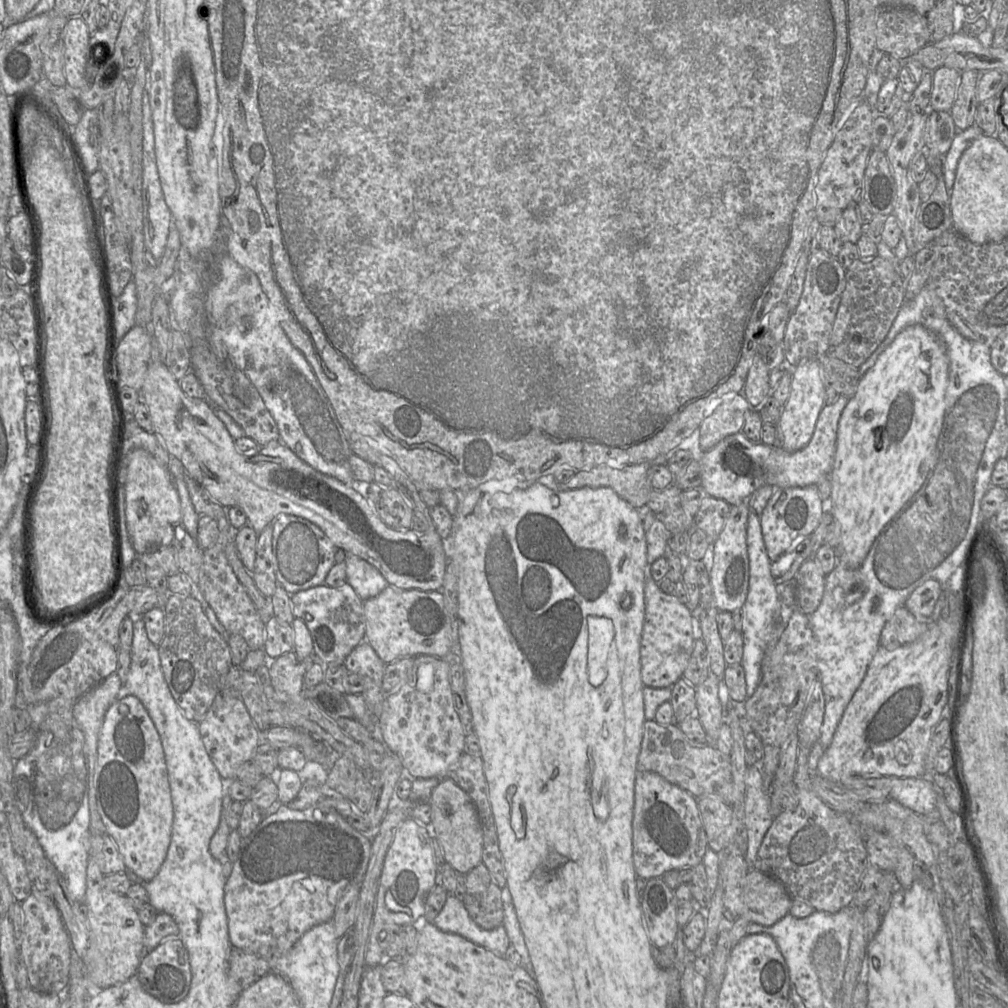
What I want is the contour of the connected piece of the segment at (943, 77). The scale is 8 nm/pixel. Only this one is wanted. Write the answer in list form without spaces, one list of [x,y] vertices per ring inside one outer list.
[[[941,66],[933,71],[931,110],[950,112],[960,83],[960,72]]]

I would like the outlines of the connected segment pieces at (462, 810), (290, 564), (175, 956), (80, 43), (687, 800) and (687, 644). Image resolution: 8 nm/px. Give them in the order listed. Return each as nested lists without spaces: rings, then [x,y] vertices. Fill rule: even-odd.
[[[443,778],[433,789],[429,803],[431,831],[440,842],[446,862],[459,874],[466,875],[482,862],[482,827],[473,801],[453,780]]]
[[[279,514],[273,521],[273,569],[276,575],[277,586],[281,585],[289,594],[293,595],[299,591],[322,585],[335,565],[335,555],[337,548],[326,534],[312,522],[298,516],[290,514]]]
[[[179,936],[162,941],[156,948],[146,951],[137,972],[143,989],[165,1004],[183,1000],[189,992],[192,973],[188,950]]]
[[[80,16],[69,18],[63,30],[63,58],[67,85],[71,88],[81,89],[86,84],[89,39],[85,21]]]
[[[637,769],[634,784],[632,856],[636,875],[661,877],[666,871],[702,862],[708,847],[697,798],[655,772]]]
[[[649,566],[646,570],[646,581],[644,587],[645,617],[640,642],[640,674],[644,686],[652,688],[672,687],[673,684],[682,677],[691,653],[693,651],[694,640],[700,637],[696,633],[694,620],[697,620],[686,606],[674,595],[664,593],[657,582],[649,574]]]

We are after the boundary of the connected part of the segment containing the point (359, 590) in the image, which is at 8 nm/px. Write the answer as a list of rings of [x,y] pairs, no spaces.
[[[347,553],[345,564],[347,583],[352,586],[362,601],[377,596],[388,586],[383,575],[362,558]]]

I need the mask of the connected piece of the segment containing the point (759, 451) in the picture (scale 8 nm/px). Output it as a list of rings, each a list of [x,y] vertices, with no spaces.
[[[840,396],[831,405],[824,405],[816,422],[813,435],[809,443],[795,452],[787,452],[779,445],[765,445],[761,442],[752,442],[742,432],[725,437],[711,449],[699,454],[701,466],[701,490],[703,494],[723,500],[731,506],[746,502],[758,488],[770,485],[775,488],[813,486],[822,477],[829,477],[836,449],[837,429],[841,414],[849,398]]]

